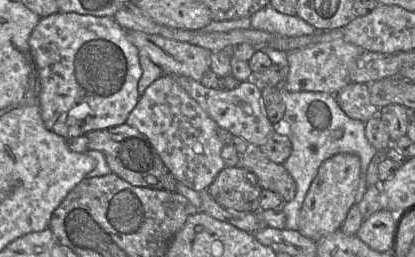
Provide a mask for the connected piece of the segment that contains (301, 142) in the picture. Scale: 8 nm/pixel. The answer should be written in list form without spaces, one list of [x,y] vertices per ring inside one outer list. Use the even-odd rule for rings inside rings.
[[[279,88],[279,90],[285,104],[282,124],[292,143],[291,154],[283,165],[296,183],[294,199],[284,202],[282,209],[286,216],[286,229],[298,230],[301,207],[320,165],[336,154],[350,153],[357,155],[361,162],[361,175],[355,203],[359,203],[368,188],[366,173],[377,150],[366,138],[366,123],[348,117],[337,103],[335,95],[309,91],[290,92],[282,88]]]

